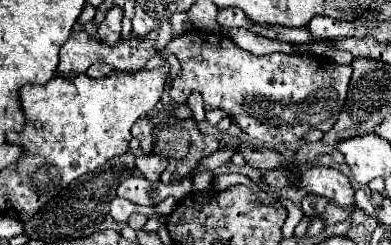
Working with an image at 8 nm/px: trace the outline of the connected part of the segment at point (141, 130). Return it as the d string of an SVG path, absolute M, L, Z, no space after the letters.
M142 117L138 123L134 123L132 135L140 139L140 147L150 155L152 153L152 145L150 145L150 141L152 141L152 123L146 117Z

